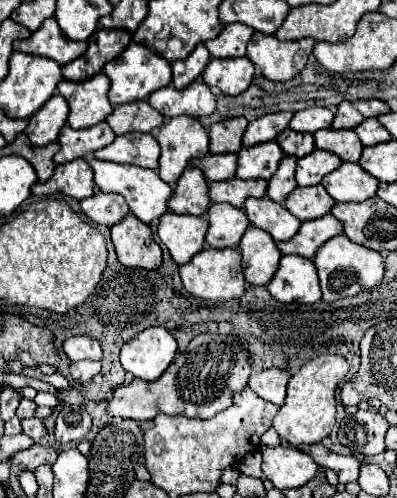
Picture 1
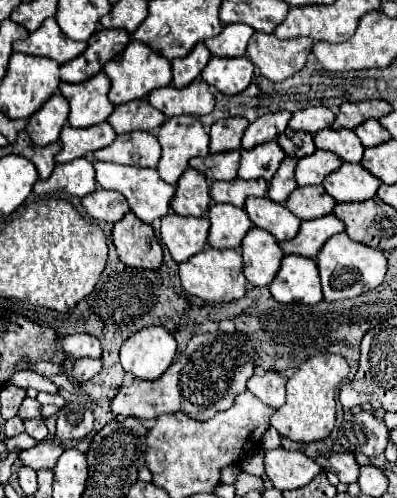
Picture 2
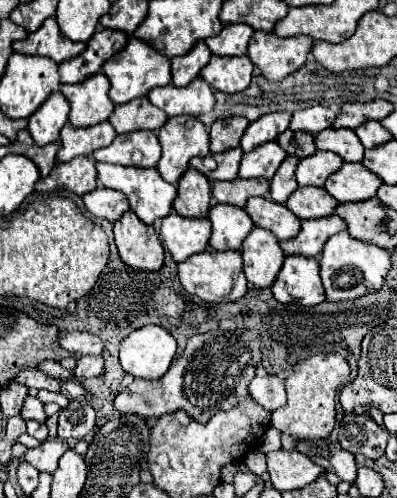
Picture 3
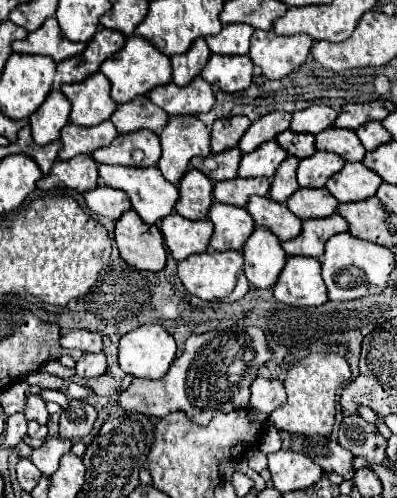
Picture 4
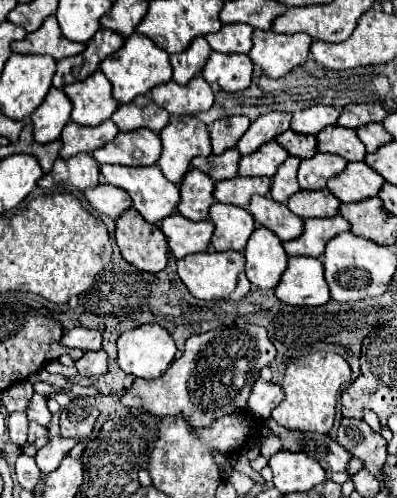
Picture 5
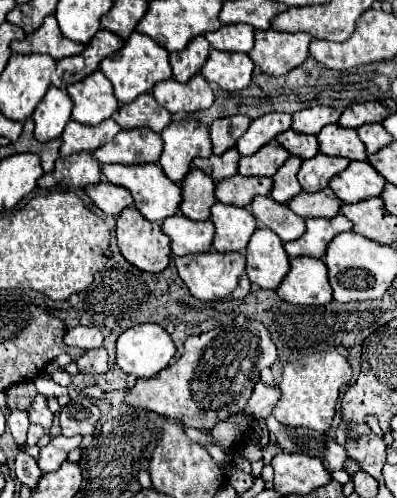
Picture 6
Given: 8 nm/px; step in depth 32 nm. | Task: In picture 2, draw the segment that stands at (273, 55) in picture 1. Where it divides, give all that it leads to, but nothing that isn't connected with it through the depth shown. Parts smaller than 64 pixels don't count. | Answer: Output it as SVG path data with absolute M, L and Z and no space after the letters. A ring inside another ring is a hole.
M254 32L248 42L248 58L268 80L280 82L304 68L312 44L306 36L280 40L274 34Z

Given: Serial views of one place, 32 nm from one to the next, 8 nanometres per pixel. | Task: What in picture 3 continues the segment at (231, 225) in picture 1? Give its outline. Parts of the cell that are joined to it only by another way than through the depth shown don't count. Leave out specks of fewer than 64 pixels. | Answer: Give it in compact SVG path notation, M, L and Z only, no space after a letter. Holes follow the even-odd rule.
M214 204L208 218L212 222L210 246L214 250L240 250L244 238L254 228L248 212L232 204Z

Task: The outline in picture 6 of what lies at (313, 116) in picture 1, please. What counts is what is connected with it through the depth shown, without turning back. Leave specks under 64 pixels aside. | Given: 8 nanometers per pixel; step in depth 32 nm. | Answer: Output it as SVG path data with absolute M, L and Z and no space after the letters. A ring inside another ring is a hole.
M316 106L308 108L304 112L296 112L292 116L292 130L300 134L318 134L324 126L336 124L340 118L340 112L332 106Z

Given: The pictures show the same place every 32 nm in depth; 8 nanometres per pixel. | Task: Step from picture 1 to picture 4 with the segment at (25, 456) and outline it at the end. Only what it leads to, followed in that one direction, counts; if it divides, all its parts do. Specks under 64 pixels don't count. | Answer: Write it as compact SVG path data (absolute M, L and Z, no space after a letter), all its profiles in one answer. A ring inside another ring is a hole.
M48 436L46 442L44 442L44 446L32 452L30 460L38 466L38 470L40 470L44 476L50 476L52 472L56 472L62 454L70 452L70 448L72 448L72 442L70 442L70 440L62 440L62 438Z

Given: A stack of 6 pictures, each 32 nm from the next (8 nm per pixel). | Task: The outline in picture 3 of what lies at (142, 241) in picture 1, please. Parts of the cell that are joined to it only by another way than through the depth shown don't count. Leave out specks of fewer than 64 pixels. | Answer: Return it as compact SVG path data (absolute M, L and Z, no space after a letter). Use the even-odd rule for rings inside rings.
M128 210L118 222L114 222L114 242L120 258L140 270L160 270L164 266L164 246L154 226L144 224Z

